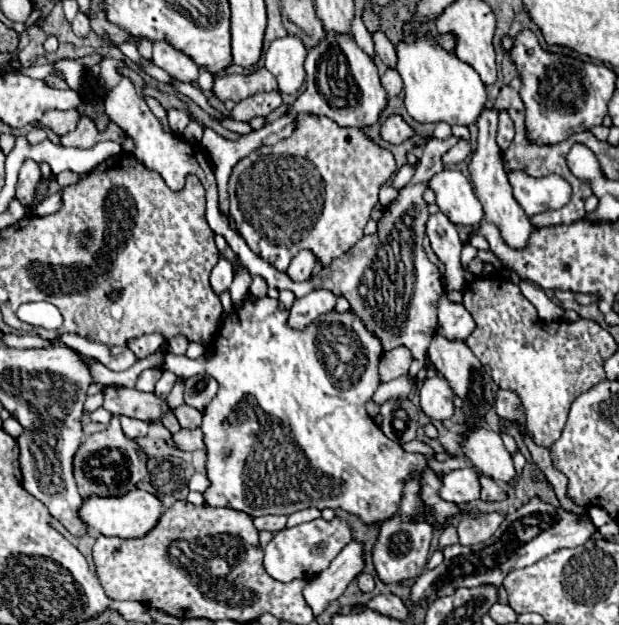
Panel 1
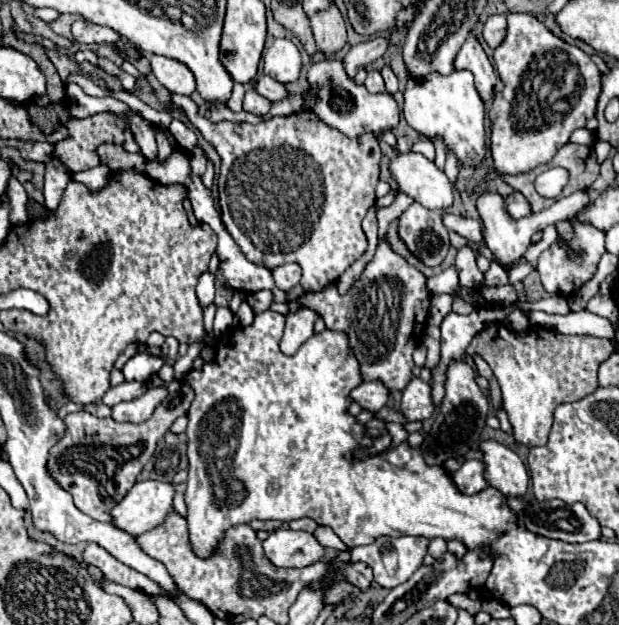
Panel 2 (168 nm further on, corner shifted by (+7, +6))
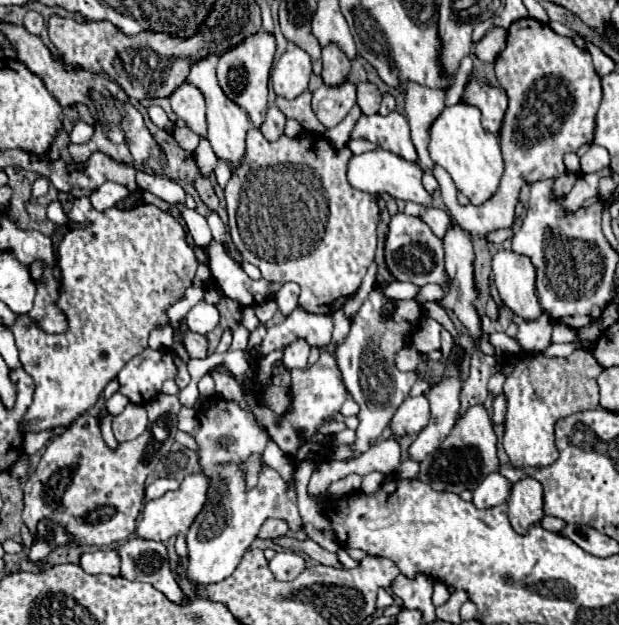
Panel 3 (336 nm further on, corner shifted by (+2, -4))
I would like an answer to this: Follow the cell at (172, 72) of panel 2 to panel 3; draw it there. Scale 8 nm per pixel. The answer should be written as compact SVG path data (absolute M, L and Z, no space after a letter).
M183 83L169 95L169 101L171 101L171 109L175 111L175 115L181 117L191 131L195 131L201 137L207 135L205 99L201 91L197 91L197 87L193 87L191 83Z

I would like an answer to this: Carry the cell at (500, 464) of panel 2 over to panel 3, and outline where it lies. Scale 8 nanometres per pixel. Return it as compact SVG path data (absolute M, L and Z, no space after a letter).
M523 477L511 485L509 495L509 521L515 531L525 531L525 527L539 523L543 517L541 483L533 477Z

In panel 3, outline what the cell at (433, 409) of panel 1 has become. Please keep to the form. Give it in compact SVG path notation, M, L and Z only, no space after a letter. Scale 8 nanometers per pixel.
M425 395L421 397L407 397L401 407L395 411L393 419L391 419L391 429L393 433L419 433L427 427L431 419L431 409L429 409L429 401Z

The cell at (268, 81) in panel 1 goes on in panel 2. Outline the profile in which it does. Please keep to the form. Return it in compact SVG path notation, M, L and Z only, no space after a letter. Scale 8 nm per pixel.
M262 75L262 77L254 83L254 89L256 89L260 95L264 95L266 99L270 99L272 103L274 103L274 101L288 99L288 97L292 95L292 93L286 89L286 85L274 81L274 79L268 77L268 75Z

